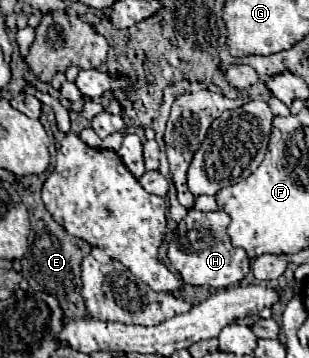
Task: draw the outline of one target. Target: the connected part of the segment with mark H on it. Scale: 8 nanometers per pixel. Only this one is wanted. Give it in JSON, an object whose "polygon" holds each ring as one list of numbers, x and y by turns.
{"polygon":[[188,210,184,218,184,226,174,232,174,240,168,244,168,258,172,266,180,272,182,280,192,286,212,286,226,288,238,284,250,272,250,258,244,248,234,248,226,228,230,224,230,216,224,210,216,212,200,212]]}

